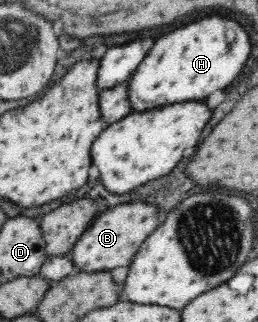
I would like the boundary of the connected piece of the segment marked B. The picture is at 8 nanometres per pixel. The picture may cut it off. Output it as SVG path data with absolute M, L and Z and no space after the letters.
M125 203L117 205L113 209L107 209L99 213L93 223L79 237L73 246L71 256L77 271L110 271L121 265L129 265L133 255L137 253L137 247L145 241L147 235L151 235L159 227L157 221L157 207L147 203Z

